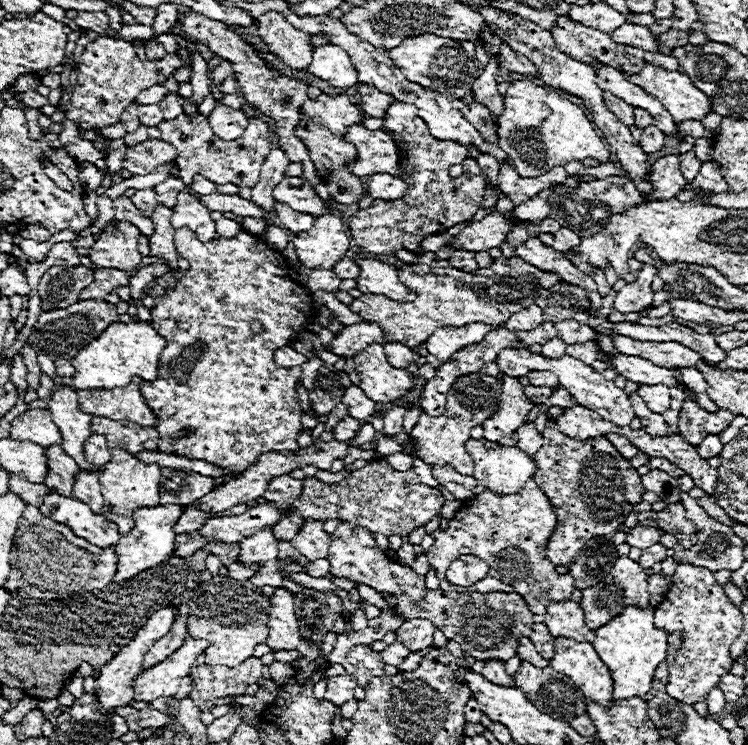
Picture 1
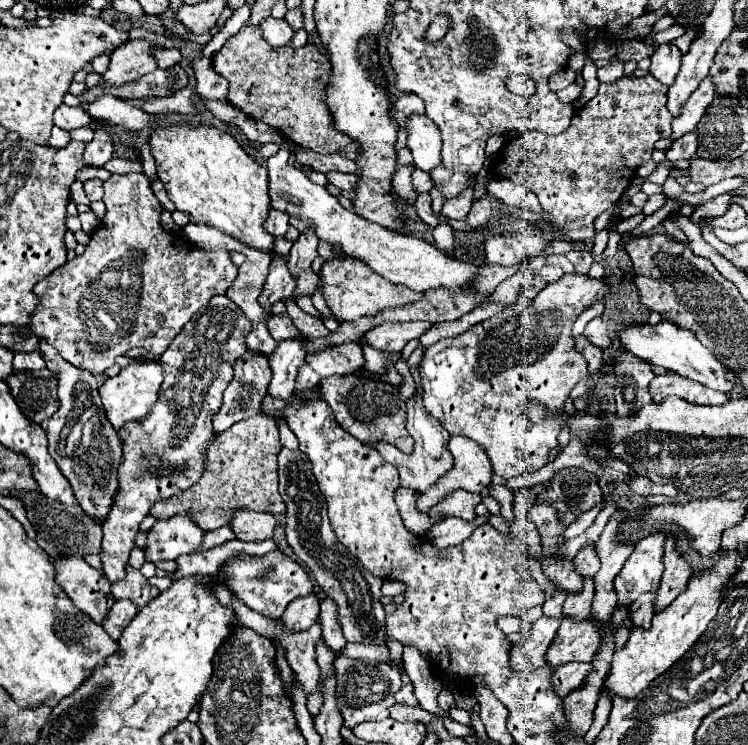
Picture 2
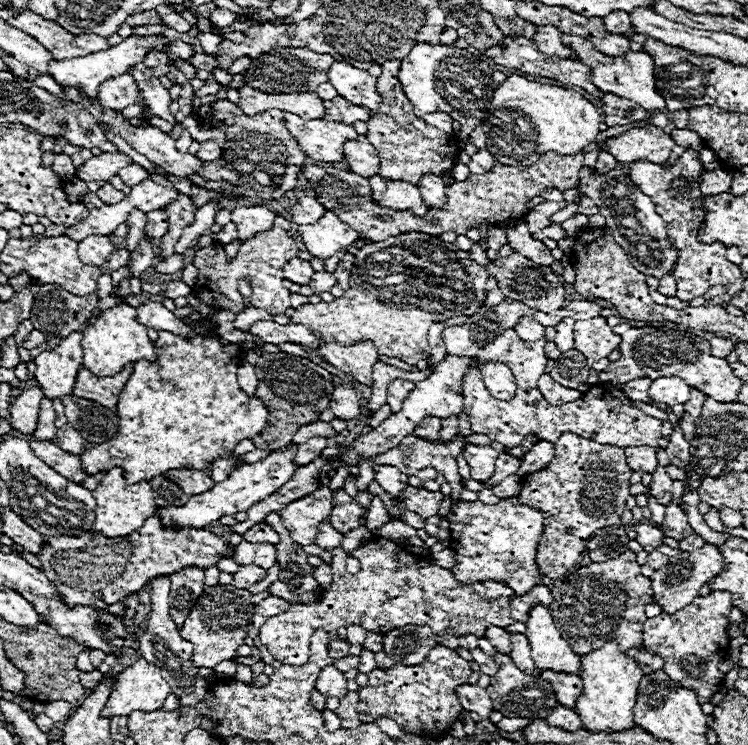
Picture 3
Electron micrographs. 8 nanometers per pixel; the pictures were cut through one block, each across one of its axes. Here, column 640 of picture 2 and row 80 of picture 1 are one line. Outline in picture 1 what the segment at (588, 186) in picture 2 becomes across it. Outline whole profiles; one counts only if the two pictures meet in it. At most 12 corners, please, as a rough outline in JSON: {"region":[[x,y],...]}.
{"region":[[96,38],[78,60],[66,118],[118,122],[134,98],[184,62],[140,60],[126,40]]}

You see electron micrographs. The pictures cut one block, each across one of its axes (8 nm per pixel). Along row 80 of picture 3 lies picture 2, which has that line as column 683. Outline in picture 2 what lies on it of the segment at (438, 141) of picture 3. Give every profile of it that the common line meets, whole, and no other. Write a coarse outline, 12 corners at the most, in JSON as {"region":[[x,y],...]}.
{"region":[[674,372],[650,382],[654,402],[678,396],[690,404],[716,406],[728,398]]}

